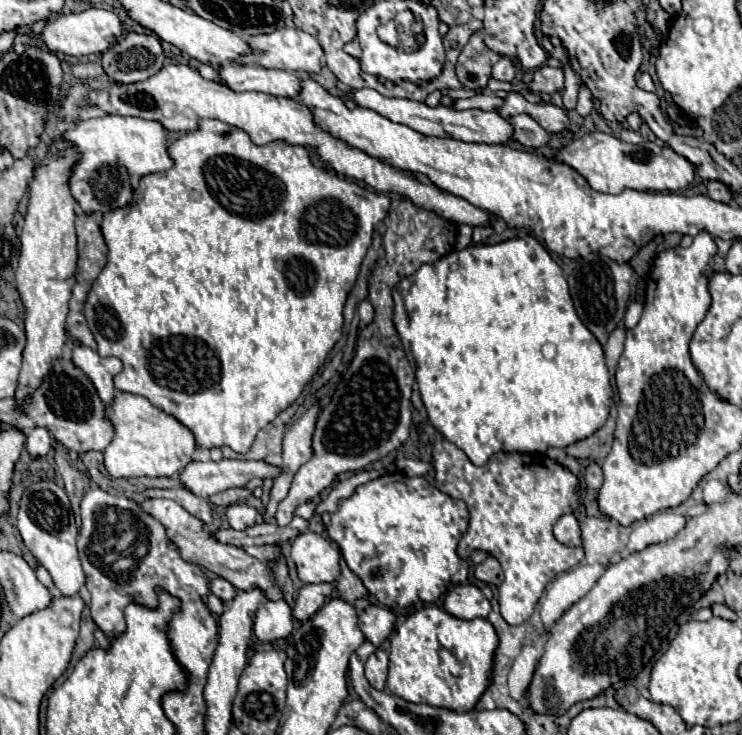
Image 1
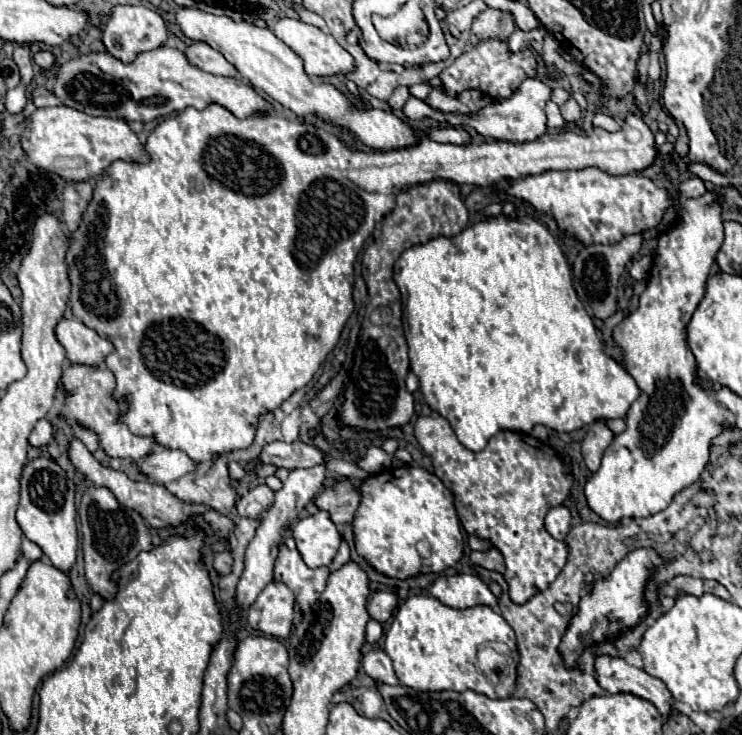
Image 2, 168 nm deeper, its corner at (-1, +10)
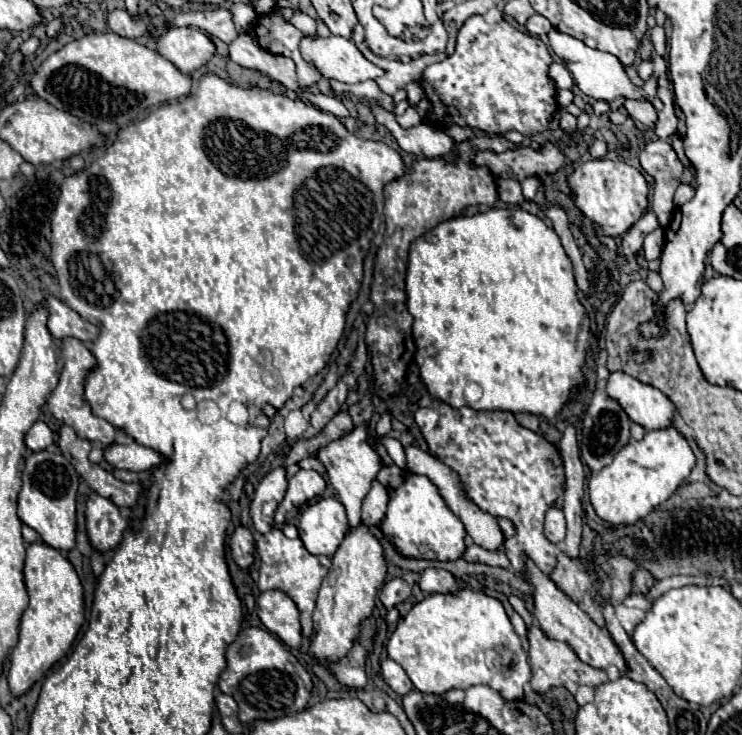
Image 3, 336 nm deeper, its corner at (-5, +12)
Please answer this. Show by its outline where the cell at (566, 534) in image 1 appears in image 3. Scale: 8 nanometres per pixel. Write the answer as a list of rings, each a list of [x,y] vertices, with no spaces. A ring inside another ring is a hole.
[[[549,508],[545,514],[545,538],[553,544],[563,542],[565,538],[565,516],[559,508]]]

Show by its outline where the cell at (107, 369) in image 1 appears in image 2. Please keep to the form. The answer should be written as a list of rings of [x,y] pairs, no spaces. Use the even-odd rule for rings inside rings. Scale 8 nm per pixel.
[[[63,318],[55,328],[57,340],[67,352],[67,358],[73,364],[85,364],[91,368],[101,368],[105,364],[105,356],[115,352],[115,346],[95,334],[95,330],[87,328],[81,320]]]

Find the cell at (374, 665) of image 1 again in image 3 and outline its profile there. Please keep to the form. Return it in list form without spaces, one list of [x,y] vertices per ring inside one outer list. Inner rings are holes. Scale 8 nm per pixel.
[[[383,660],[381,662],[381,676],[383,680],[399,694],[399,696],[405,696],[413,690],[413,684],[409,680],[409,676],[403,672],[403,668],[399,664],[395,664],[393,660]]]

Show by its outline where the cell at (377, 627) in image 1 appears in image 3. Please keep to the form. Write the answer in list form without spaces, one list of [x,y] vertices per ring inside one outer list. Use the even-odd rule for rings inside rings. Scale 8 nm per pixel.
[[[391,578],[383,584],[379,590],[379,600],[385,608],[393,608],[401,602],[405,602],[411,596],[411,586],[403,578]]]

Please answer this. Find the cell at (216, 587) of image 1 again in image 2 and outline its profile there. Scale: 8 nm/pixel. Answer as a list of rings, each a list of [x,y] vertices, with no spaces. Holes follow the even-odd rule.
[[[225,550],[221,554],[215,556],[215,562],[213,562],[213,568],[219,576],[227,576],[231,572],[231,566],[233,566],[233,558],[231,558],[231,552]]]

